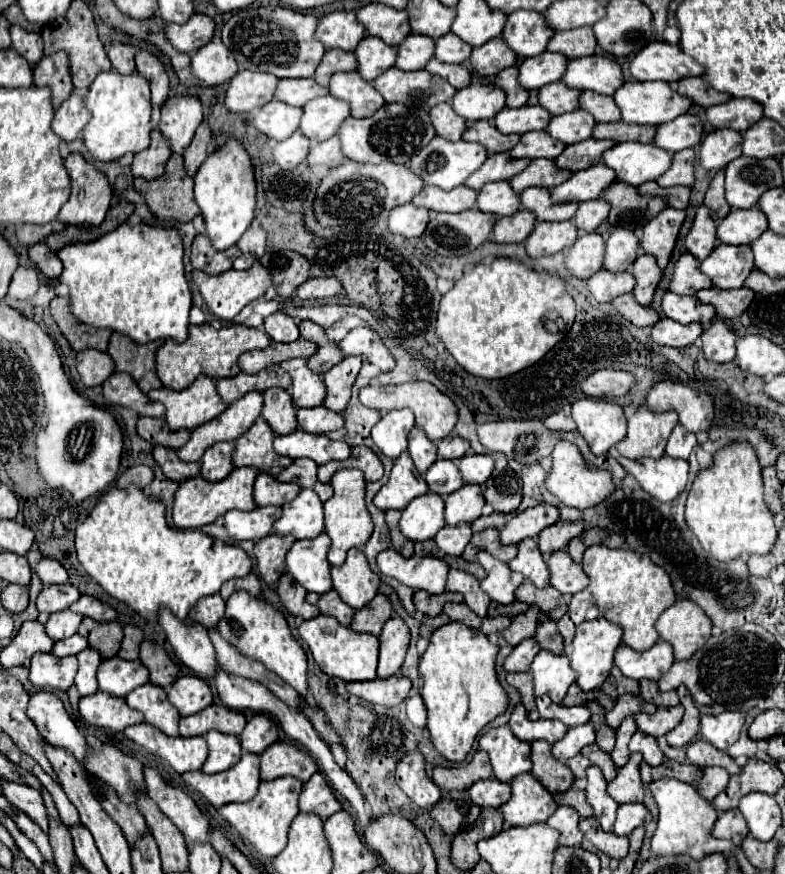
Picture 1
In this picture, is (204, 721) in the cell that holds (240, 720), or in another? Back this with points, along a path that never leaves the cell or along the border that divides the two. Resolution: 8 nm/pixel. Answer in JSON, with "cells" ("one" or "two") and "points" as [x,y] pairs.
{"cells":"one","points":[[234,719]]}

